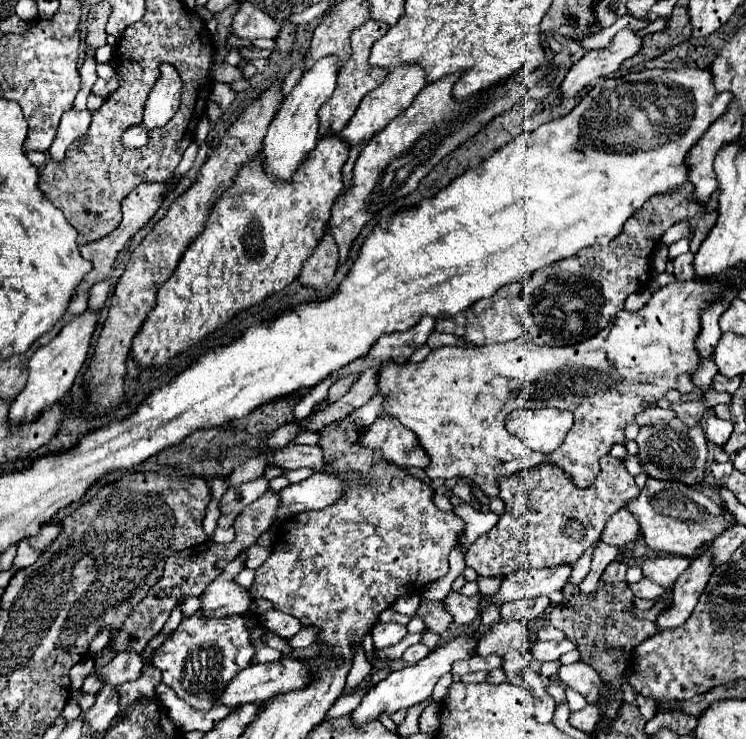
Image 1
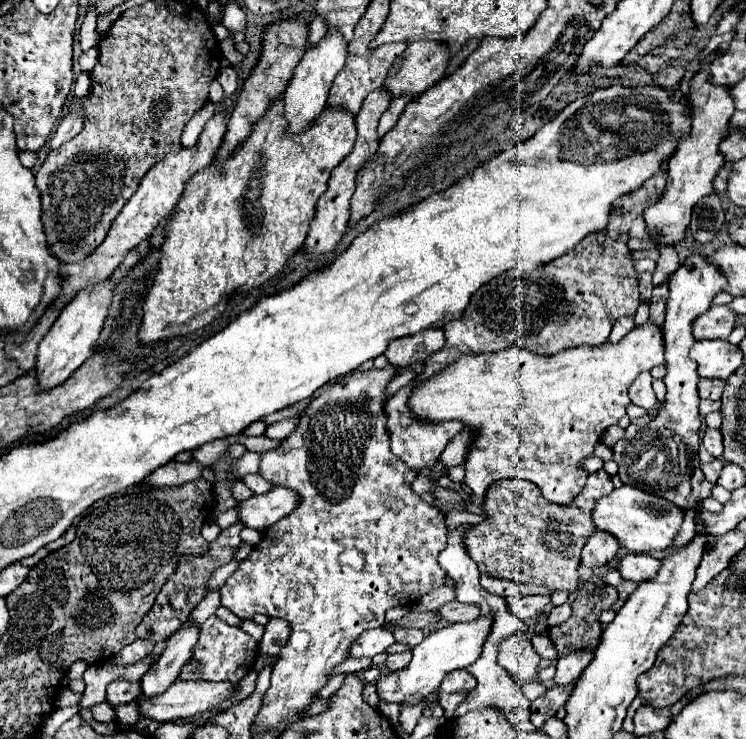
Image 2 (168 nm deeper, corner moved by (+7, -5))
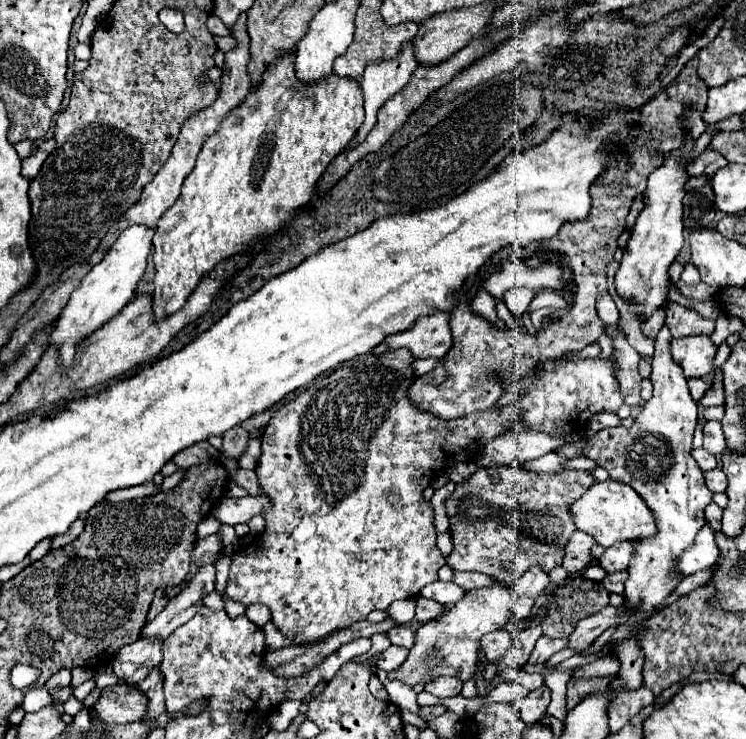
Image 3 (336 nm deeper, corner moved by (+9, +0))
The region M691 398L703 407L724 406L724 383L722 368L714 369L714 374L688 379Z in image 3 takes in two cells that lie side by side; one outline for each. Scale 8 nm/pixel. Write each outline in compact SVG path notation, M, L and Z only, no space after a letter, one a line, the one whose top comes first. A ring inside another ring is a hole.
M716 368L714 369L713 384L711 384L711 387L705 392L705 396L700 399L700 404L705 408L709 408L711 406L724 406L724 402L725 395L722 368Z
M707 374L707 376L688 379L688 388L691 394L691 398L696 403L700 403L700 399L705 396L705 392L708 391L711 384L713 384L714 374Z

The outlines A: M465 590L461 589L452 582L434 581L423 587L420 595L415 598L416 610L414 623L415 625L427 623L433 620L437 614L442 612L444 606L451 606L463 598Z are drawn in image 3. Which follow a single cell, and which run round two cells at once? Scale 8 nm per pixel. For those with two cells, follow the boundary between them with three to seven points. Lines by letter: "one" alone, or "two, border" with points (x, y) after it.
A: two, border (420, 593), (423, 597), (431, 598), (444, 605)

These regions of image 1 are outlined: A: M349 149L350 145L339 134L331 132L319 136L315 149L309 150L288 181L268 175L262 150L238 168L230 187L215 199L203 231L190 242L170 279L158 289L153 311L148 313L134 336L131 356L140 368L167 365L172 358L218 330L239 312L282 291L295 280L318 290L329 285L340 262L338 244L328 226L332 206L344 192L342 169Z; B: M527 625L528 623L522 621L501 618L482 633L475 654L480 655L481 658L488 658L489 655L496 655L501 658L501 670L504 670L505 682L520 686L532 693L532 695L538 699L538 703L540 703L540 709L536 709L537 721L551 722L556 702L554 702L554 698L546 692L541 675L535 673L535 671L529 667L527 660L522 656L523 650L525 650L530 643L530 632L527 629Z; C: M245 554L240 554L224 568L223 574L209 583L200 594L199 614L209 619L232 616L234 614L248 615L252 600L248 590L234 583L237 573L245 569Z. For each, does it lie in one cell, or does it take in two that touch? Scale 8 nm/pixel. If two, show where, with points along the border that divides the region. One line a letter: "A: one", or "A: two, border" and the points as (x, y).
A: two, border (327, 228), (310, 256), (301, 265), (297, 279)
B: one
C: one

